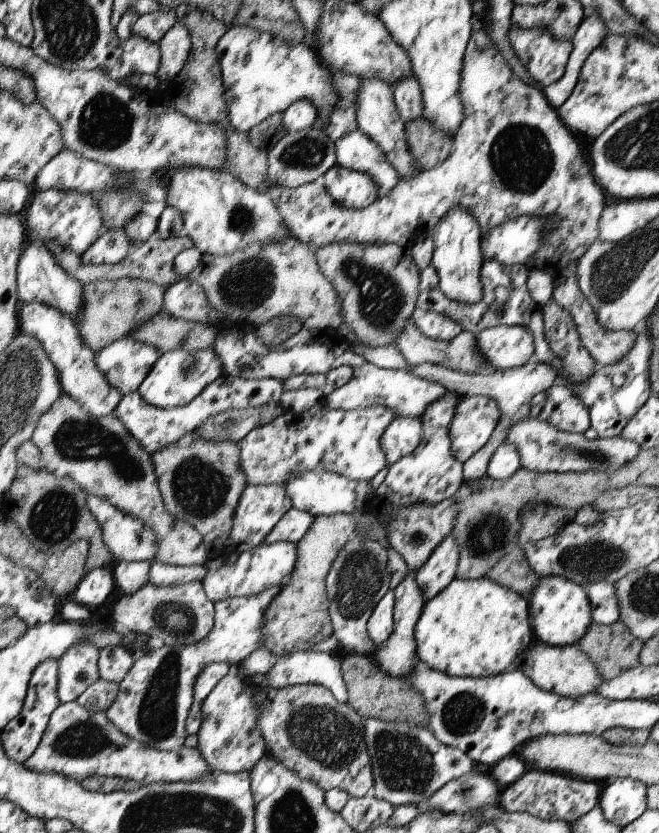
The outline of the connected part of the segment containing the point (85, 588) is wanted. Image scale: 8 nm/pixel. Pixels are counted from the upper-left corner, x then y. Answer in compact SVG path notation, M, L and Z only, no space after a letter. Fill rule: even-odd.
M98 567L86 573L75 588L74 600L88 608L100 606L112 592L115 578L106 567Z

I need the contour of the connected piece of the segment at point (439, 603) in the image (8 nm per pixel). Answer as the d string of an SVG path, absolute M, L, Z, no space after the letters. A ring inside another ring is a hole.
M486 576L479 579L455 579L442 593L425 603L415 626L415 639L421 665L451 677L479 679L514 669L518 655L534 643L535 636L531 626L529 602L521 594Z

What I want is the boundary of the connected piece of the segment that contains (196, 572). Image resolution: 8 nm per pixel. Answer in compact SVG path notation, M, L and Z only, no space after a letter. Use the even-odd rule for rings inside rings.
M153 561L149 572L149 582L159 587L188 584L189 582L203 582L204 577L210 572L206 564L175 567Z

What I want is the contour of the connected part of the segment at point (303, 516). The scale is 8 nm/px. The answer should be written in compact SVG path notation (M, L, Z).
M293 507L270 532L264 544L276 541L297 543L308 532L314 519L313 514Z

